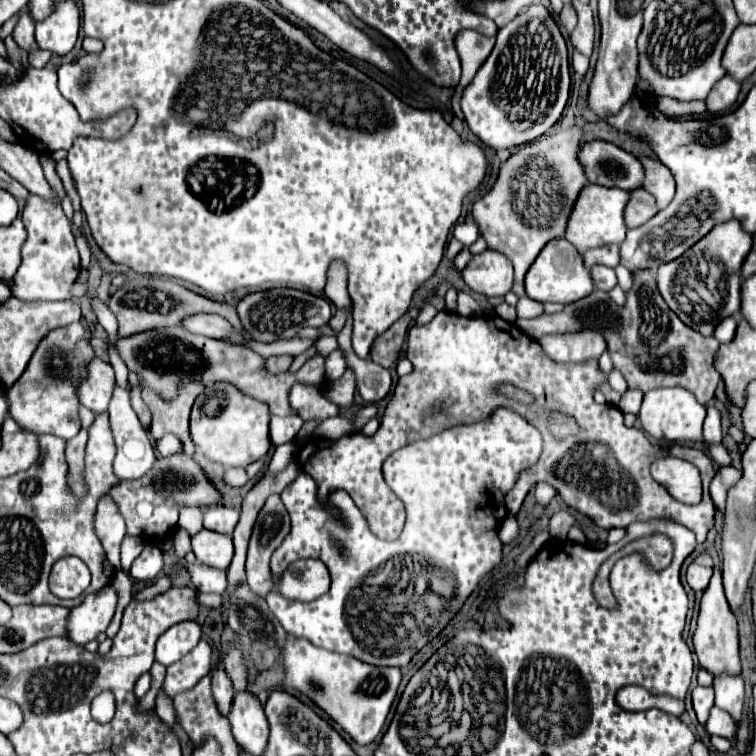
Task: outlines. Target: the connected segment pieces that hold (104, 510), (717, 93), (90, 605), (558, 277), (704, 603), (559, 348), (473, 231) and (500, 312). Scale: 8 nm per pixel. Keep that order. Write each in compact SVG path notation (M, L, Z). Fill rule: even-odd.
M106 499L98 501L94 527L96 527L96 535L98 535L100 543L104 545L104 551L106 551L110 565L116 571L122 571L122 567L120 567L120 545L122 545L122 539L126 535L126 525L122 525L118 511L114 507L110 507L110 503Z
M730 75L722 77L712 87L712 91L710 91L708 99L706 99L708 101L708 111L710 113L720 113L720 111L728 109L736 101L738 93L740 93L740 83L734 77L730 77Z
M106 585L102 593L94 593L86 597L86 601L82 601L78 607L72 607L66 623L66 639L84 647L88 641L104 633L114 617L116 601L116 591L112 585Z
M554 239L536 257L534 265L526 273L526 295L540 303L574 303L594 291L594 281L590 271L584 267L580 253L566 239Z
M714 567L712 581L708 589L702 595L700 601L700 615L698 615L698 627L694 631L694 651L700 659L700 665L710 671L712 675L718 673L738 673L740 669L740 639L738 639L738 623L734 613L730 613L728 601L724 597L722 587L722 571L720 567Z
M580 331L576 335L542 335L536 341L556 363L586 363L600 359L606 349L606 341L602 341L602 335L594 331Z
M464 221L464 223L458 223L454 227L454 237L464 243L466 247L470 247L478 237L480 237L480 231L478 231L478 225L476 221Z
M506 302L495 307L495 313L500 318L509 322L515 322L517 319L515 307L508 305Z

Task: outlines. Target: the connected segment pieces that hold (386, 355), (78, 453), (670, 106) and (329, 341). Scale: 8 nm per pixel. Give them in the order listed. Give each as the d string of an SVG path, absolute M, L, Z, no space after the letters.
M410 309L402 319L398 319L386 333L376 337L372 343L368 359L382 365L384 369L390 369L400 355L400 349L402 349L402 343L406 339L408 325L410 325L412 317L414 317L414 309Z
M82 429L74 439L70 439L66 443L66 461L68 461L68 467L70 467L70 479L72 479L72 483L80 481L80 475L82 475L82 469L84 469L86 439L88 439L88 433Z
M656 97L656 107L664 115L688 115L688 113L702 115L706 113L706 101L678 101L672 97Z
M324 335L324 337L320 337L320 339L314 343L314 347L316 347L316 353L318 353L318 355L328 357L332 351L338 349L338 343L336 343L336 337Z

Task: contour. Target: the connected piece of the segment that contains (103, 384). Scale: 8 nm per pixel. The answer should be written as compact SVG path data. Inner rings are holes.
M96 359L90 363L88 379L82 381L80 389L80 403L94 411L96 415L108 411L108 403L114 393L114 369L110 363L104 363L102 359Z

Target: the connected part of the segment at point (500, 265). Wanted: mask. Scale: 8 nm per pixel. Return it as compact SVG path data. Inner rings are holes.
M486 249L476 255L462 271L466 285L486 297L504 297L512 289L514 269L500 251Z

